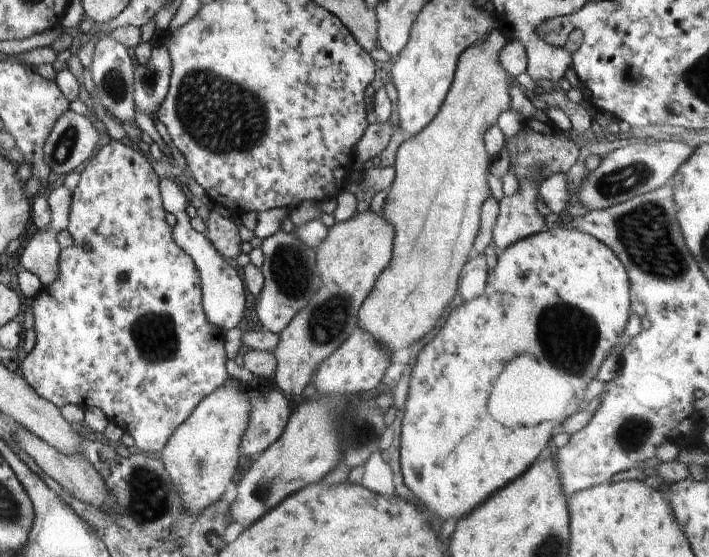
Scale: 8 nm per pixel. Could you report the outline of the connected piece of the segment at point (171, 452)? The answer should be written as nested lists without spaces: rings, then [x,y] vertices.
[[[229,379],[224,382],[220,388],[216,388],[212,394],[208,394],[198,403],[192,414],[172,433],[159,454],[172,484],[176,486],[180,494],[182,506],[190,510],[194,516],[220,500],[224,492],[232,485],[234,474],[238,472],[239,458],[243,456],[239,446],[242,435],[250,422],[250,398],[248,398],[246,389],[237,380]]]

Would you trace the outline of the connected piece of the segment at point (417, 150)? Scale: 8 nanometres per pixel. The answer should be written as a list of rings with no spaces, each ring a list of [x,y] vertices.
[[[492,30],[490,34],[487,34],[484,42],[472,45],[464,50],[464,52],[460,54],[450,90],[448,90],[448,94],[446,94],[446,98],[444,98],[444,102],[442,106],[440,106],[438,114],[436,114],[432,122],[430,122],[422,132],[419,132],[416,136],[407,137],[398,147],[395,164],[393,166],[395,168],[395,179],[390,187],[381,213],[382,216],[384,216],[384,220],[394,228],[392,260],[390,260],[388,268],[384,268],[384,270],[380,272],[380,278],[376,280],[374,290],[368,294],[366,300],[364,300],[362,306],[360,306],[360,310],[358,310],[358,327],[372,334],[372,336],[390,352],[390,355],[398,352],[398,350],[402,350],[402,348],[410,346],[412,342],[416,342],[416,340],[420,340],[425,334],[428,334],[428,332],[436,326],[440,314],[442,314],[447,307],[450,307],[450,300],[454,298],[456,288],[459,286],[459,280],[461,278],[460,272],[463,272],[464,265],[469,260],[468,255],[470,254],[470,249],[478,234],[482,205],[484,201],[488,201],[492,198],[490,187],[486,180],[490,174],[489,165],[491,164],[491,158],[484,148],[484,134],[491,126],[497,124],[498,116],[500,116],[502,112],[506,112],[506,110],[510,109],[511,98],[508,90],[510,90],[510,86],[516,84],[500,62],[500,51],[504,48],[506,42],[506,37],[500,30]]]

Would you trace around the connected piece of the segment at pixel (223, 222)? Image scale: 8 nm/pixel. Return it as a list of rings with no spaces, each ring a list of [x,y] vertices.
[[[211,210],[206,224],[206,236],[222,256],[235,259],[241,253],[242,244],[238,227],[231,218],[227,219]]]

